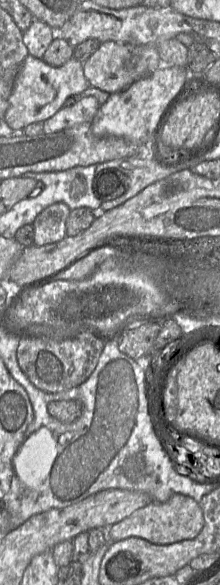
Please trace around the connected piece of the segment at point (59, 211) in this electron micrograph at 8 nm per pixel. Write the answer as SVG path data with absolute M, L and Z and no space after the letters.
M54 203L45 208L32 223L33 244L44 246L61 241L66 237L66 221L70 208L64 203Z

